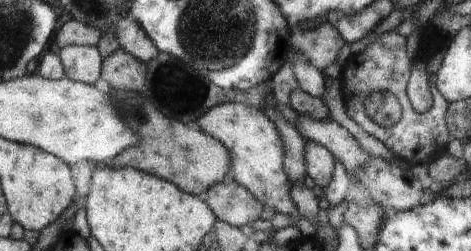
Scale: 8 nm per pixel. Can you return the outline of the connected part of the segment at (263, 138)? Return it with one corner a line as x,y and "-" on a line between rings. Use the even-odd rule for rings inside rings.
219,103
199,118
204,133
221,141
231,154
229,179
244,186
262,204
276,213
292,216
298,223
299,212
290,197
291,181
284,171
284,141
276,124
261,110
243,103

